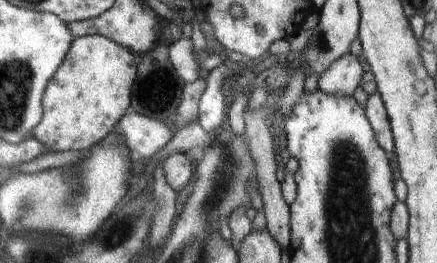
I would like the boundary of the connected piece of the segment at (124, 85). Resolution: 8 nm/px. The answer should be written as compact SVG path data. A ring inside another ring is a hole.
M103 35L75 37L70 53L48 82L46 96L43 98L43 119L31 137L46 145L48 152L82 151L98 145L112 133L120 118L124 117L126 109L130 107L130 87L134 79L134 55L127 47L122 47Z

